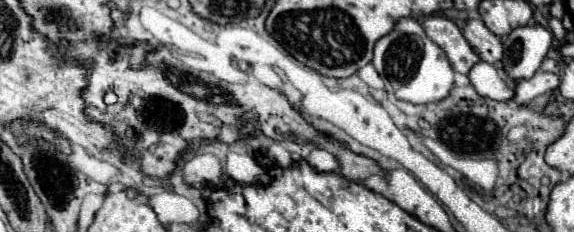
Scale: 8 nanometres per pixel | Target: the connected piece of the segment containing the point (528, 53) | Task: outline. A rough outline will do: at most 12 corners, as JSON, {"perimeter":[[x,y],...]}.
{"perimeter":[[540,23],[504,39],[504,71],[532,77],[546,57],[552,31]]}

